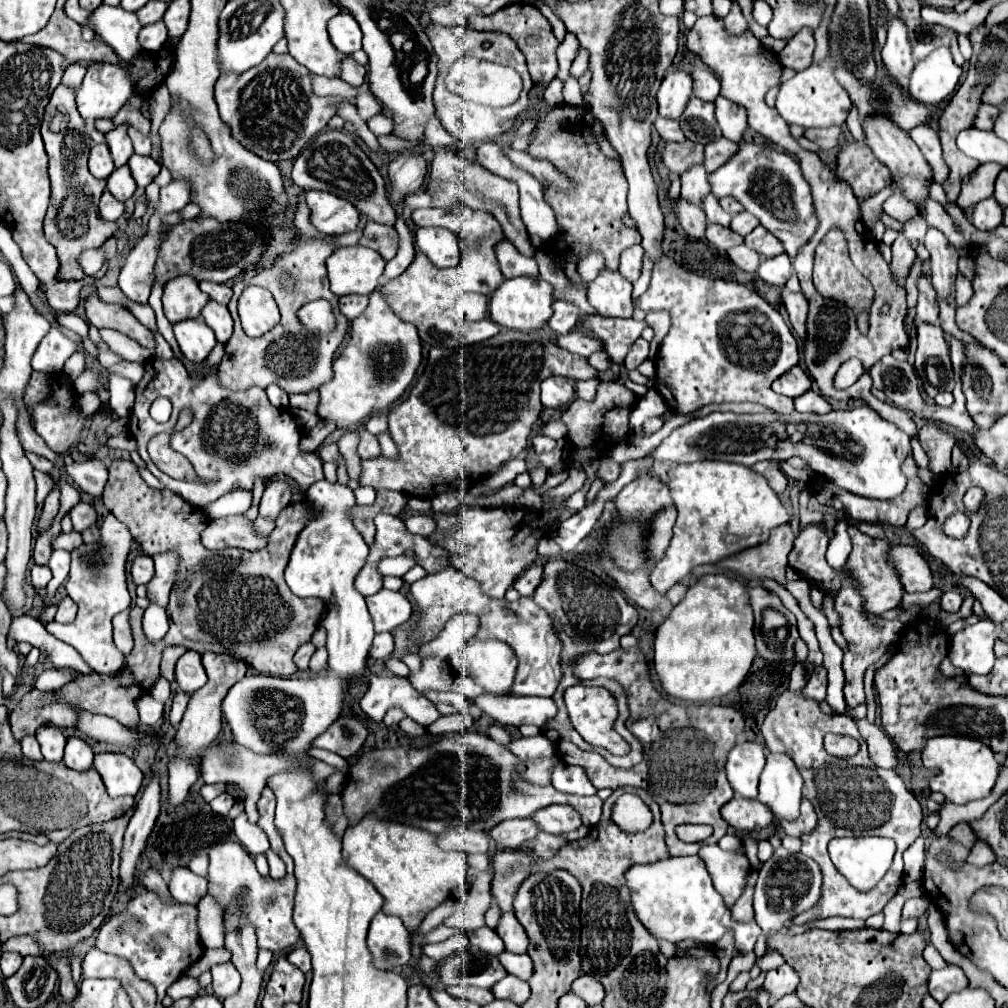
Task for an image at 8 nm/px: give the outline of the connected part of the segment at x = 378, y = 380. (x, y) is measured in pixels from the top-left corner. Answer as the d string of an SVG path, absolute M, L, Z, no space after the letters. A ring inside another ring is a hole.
M380 288L370 294L370 304L360 320L352 322L350 342L334 360L334 378L318 388L320 402L316 414L334 420L338 428L352 428L374 412L384 412L396 402L412 382L416 368L422 360L420 336L414 324L400 320ZM384 368L384 372L378 372Z

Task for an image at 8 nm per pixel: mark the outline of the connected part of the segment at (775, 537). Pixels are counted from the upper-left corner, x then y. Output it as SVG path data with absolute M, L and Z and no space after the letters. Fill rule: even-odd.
M780 524L772 528L770 538L754 548L742 550L722 562L718 566L730 568L736 574L744 576L754 584L762 578L772 578L784 586L784 568L788 566L788 554L794 546L796 534L792 532L790 524Z

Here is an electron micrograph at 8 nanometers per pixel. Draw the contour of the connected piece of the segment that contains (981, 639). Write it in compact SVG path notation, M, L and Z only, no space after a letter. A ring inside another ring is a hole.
M988 618L980 620L952 636L948 658L968 674L990 674L994 666L994 642L996 624Z

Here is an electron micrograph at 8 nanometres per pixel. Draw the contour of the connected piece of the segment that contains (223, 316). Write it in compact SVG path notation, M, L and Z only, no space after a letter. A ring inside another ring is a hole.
M210 300L202 308L202 318L214 330L218 342L228 342L228 338L232 336L232 316L226 306Z

